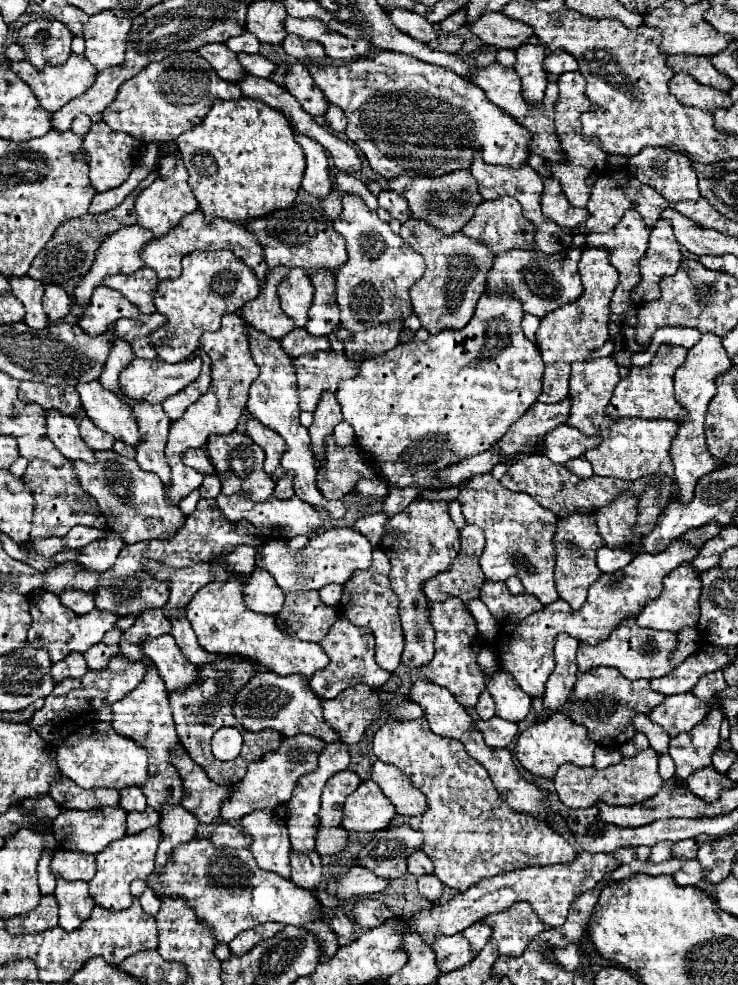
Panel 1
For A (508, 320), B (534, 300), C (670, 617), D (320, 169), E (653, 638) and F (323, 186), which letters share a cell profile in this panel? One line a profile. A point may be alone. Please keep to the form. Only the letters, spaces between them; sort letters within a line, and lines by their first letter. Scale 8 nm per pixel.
A
B
C
D F
E

